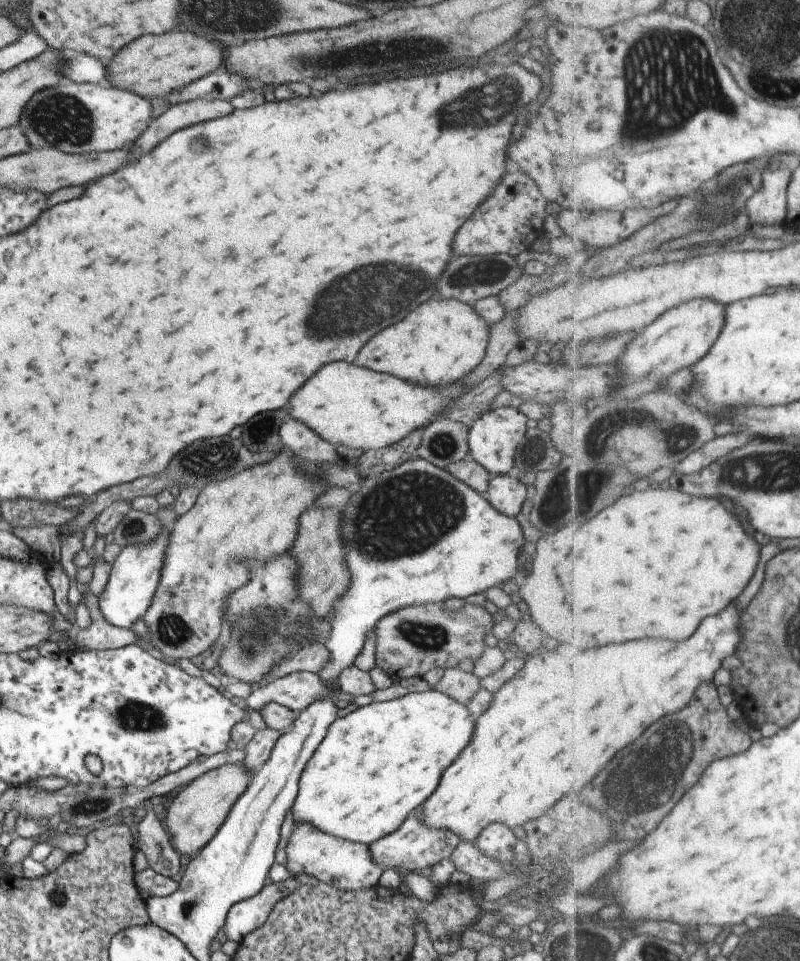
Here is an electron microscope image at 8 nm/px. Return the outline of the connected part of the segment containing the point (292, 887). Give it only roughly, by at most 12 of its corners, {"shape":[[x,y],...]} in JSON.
{"shape":[[293,875],[232,904],[222,926],[238,943],[301,885]]}

